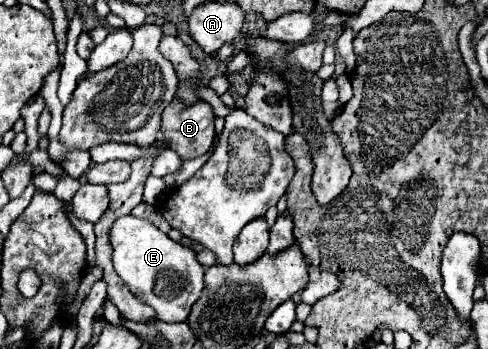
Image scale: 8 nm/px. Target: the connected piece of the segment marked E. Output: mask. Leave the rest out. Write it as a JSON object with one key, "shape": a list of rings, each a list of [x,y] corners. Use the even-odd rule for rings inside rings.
{"shape":[[[129,214],[129,216],[121,216],[121,218],[117,218],[117,220],[113,222],[113,226],[111,226],[111,230],[109,230],[109,240],[111,240],[111,246],[113,246],[113,266],[115,266],[115,272],[117,272],[119,278],[129,286],[129,290],[131,290],[141,302],[149,304],[149,306],[157,312],[157,318],[159,318],[159,320],[163,320],[163,322],[187,322],[187,316],[189,316],[189,312],[191,312],[191,306],[197,302],[197,298],[201,296],[201,290],[203,290],[203,272],[205,272],[205,268],[197,262],[195,252],[189,250],[189,248],[185,248],[185,246],[181,246],[179,242],[173,242],[167,234],[159,232],[151,222],[147,222],[147,220],[143,220],[143,218],[135,218],[135,216],[131,216],[131,214]]]}

